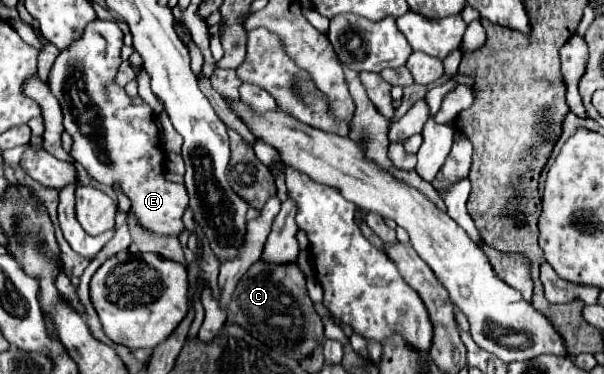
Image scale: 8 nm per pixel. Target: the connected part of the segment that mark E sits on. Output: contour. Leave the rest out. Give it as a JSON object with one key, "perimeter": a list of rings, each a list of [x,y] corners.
{"perimeter":[[[90,21],[78,41],[58,53],[48,73],[48,85],[60,101],[64,129],[74,139],[70,153],[74,161],[80,163],[92,179],[108,187],[118,185],[130,199],[130,213],[142,229],[162,237],[180,237],[186,231],[182,215],[188,207],[188,193],[184,185],[164,177],[164,151],[150,105],[126,95],[126,91],[114,83],[122,45],[122,31],[116,21]]]}

